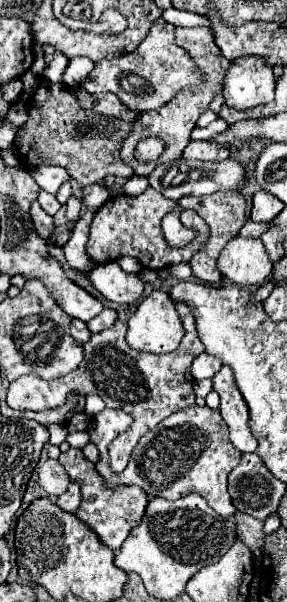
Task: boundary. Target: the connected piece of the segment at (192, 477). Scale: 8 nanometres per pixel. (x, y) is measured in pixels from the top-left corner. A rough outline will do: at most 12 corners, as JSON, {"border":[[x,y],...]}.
{"border":[[190,406],[150,430],[108,482],[168,500],[198,492],[236,514],[240,464],[220,410]]}

